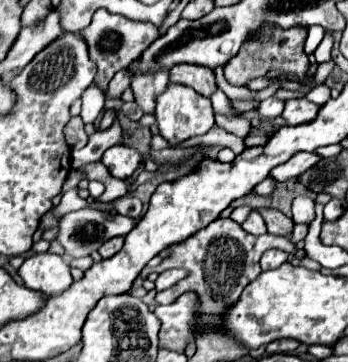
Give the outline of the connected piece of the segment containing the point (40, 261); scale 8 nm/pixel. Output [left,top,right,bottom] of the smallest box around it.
[19,253,73,297]

